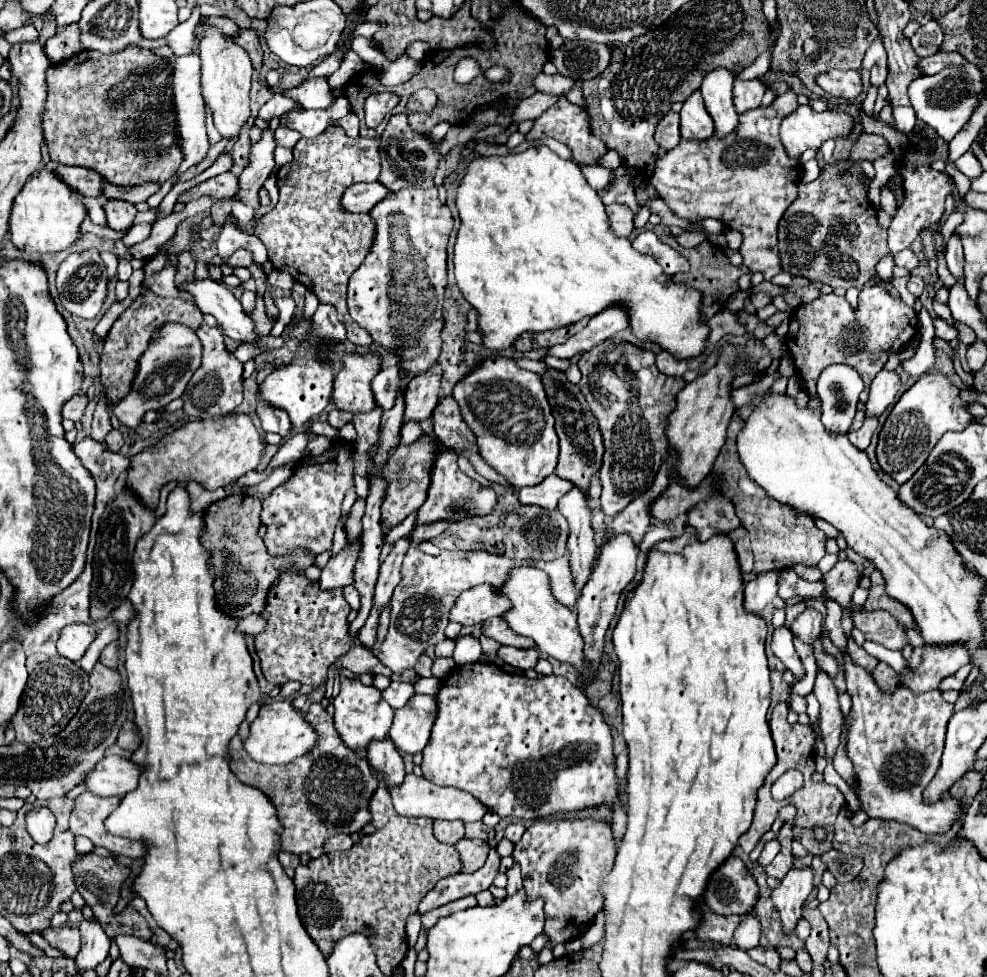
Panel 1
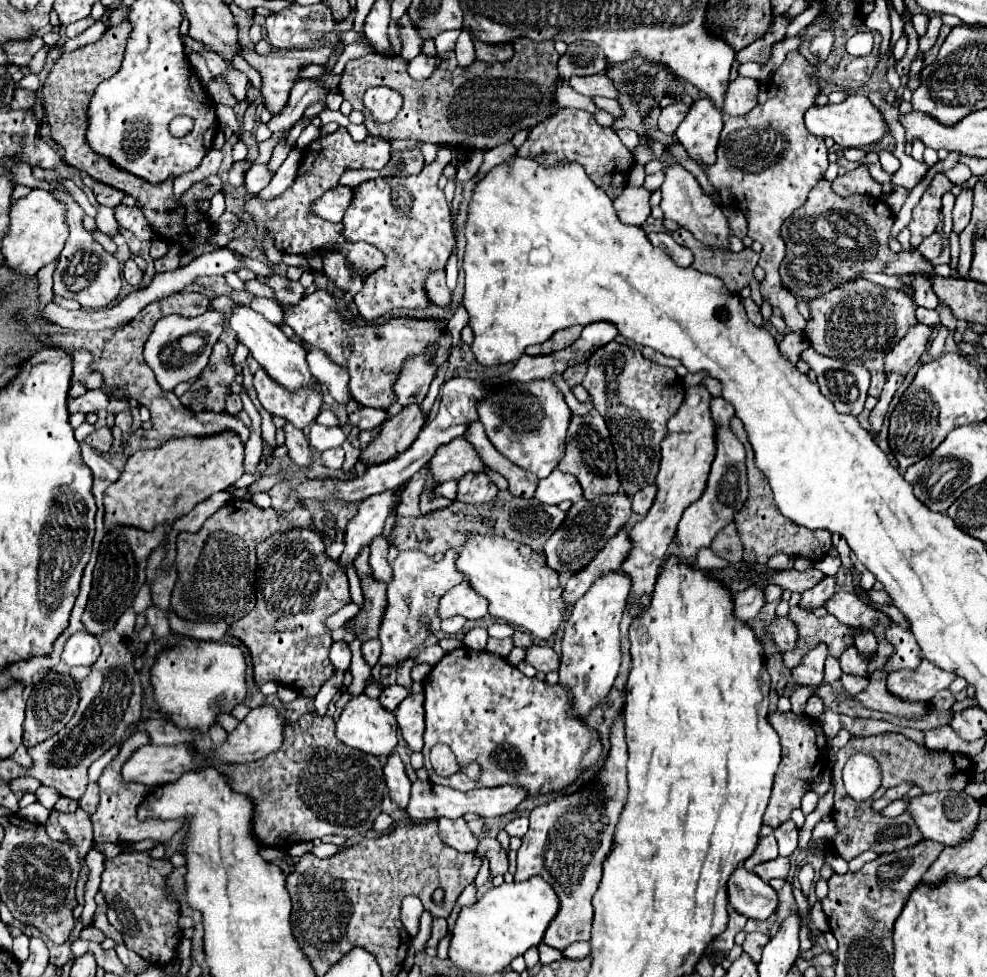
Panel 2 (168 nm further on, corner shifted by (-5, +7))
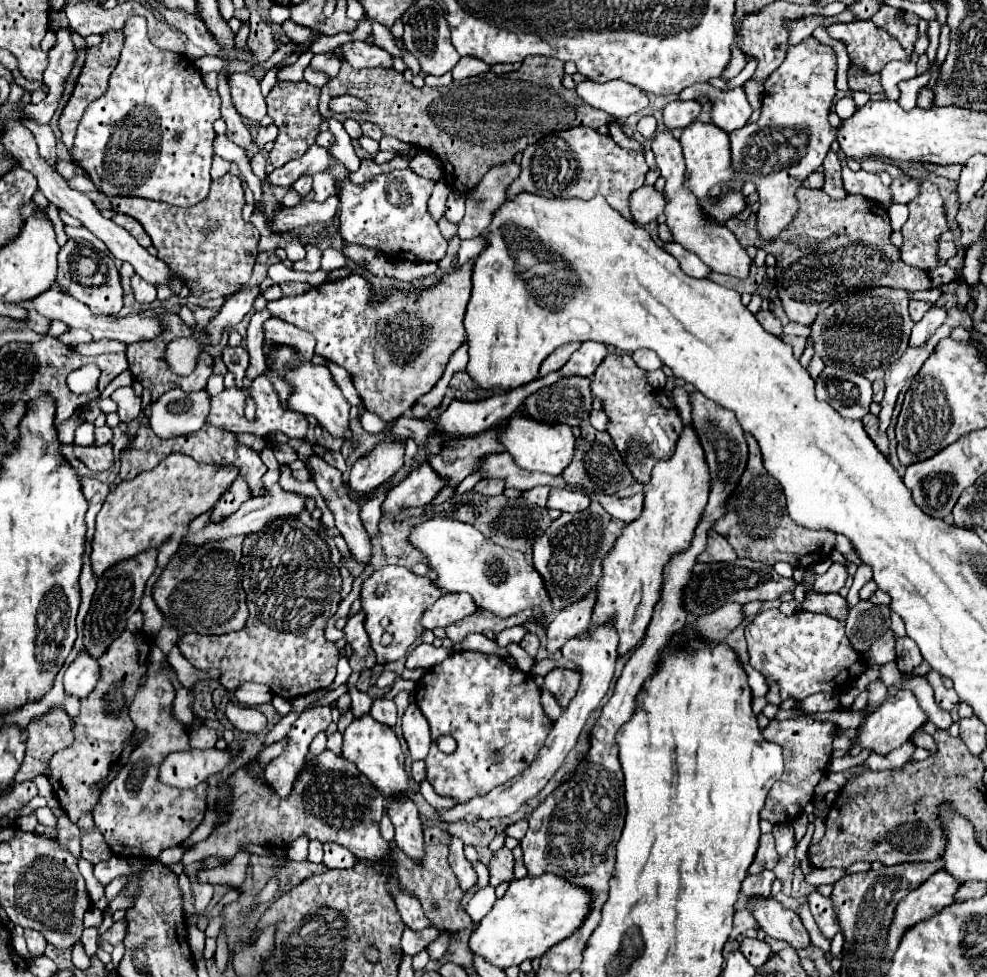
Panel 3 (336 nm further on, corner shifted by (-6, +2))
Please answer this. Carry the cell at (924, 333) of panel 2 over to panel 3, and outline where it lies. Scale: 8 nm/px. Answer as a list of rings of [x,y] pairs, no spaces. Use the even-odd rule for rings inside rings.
[[[932,305],[932,309],[914,325],[908,345],[910,345],[910,347],[922,347],[922,345],[930,339],[930,335],[932,335],[944,321],[946,321],[946,311],[940,309],[940,307],[936,307],[936,305]]]

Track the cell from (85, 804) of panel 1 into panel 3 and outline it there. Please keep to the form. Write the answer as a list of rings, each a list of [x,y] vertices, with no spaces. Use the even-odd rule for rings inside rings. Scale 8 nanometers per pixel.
[[[166,665],[156,675],[150,675],[146,679],[146,685],[138,689],[138,693],[134,697],[134,703],[130,705],[130,717],[136,725],[136,731],[144,733],[144,739],[134,749],[132,757],[122,767],[122,771],[116,775],[116,779],[104,787],[104,791],[98,799],[98,805],[92,811],[94,823],[100,829],[100,833],[104,835],[104,841],[108,843],[108,847],[112,849],[114,855],[124,857],[124,859],[132,859],[132,857],[156,859],[162,849],[180,845],[202,823],[204,813],[206,813],[206,783],[200,783],[198,787],[184,791],[184,789],[176,789],[176,787],[170,787],[170,785],[164,785],[164,783],[158,781],[158,767],[160,767],[162,759],[168,753],[190,749],[188,735],[186,735],[186,725],[180,723],[172,715],[172,703],[174,703],[174,697],[176,697],[176,689],[170,681],[170,673],[176,673],[176,671],[174,671],[172,665]]]

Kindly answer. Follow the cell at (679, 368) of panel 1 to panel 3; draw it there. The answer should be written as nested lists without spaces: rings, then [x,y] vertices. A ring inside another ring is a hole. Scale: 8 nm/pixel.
[[[638,349],[638,351],[634,351],[632,359],[636,361],[638,367],[642,367],[642,369],[646,369],[646,371],[654,371],[654,369],[662,369],[662,367],[664,367],[662,361],[660,361],[660,357],[658,357],[654,351],[648,351],[648,349]]]

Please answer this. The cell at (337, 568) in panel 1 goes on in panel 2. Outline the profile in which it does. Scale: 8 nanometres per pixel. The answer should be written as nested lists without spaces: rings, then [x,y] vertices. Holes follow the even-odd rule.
[[[407,482],[397,486],[395,492],[383,492],[383,494],[375,494],[369,496],[367,500],[363,500],[359,504],[357,516],[353,516],[353,520],[349,520],[347,524],[347,532],[345,532],[345,552],[339,558],[339,564],[353,564],[353,556],[357,556],[357,552],[361,550],[361,544],[371,544],[371,540],[383,532],[385,520],[397,510],[397,506],[401,504],[397,500],[399,492],[403,492],[407,488]]]

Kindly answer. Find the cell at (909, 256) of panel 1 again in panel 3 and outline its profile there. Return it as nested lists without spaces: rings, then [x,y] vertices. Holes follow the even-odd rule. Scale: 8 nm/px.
[[[946,231],[942,239],[938,239],[938,261],[948,261],[950,257],[954,257],[956,253],[956,245],[952,239],[952,233]]]

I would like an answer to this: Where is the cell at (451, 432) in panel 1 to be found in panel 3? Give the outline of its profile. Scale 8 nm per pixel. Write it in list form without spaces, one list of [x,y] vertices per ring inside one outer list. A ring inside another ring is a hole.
[[[534,487],[534,489],[528,489],[522,493],[522,499],[534,503],[534,505],[540,505],[540,507],[546,507],[546,501],[548,501],[548,493],[550,493],[550,487]]]

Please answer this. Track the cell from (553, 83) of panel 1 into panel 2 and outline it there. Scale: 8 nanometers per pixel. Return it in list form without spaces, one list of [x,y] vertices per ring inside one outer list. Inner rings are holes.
[[[595,74],[595,76],[573,76],[569,80],[569,86],[577,90],[583,96],[605,96],[605,98],[619,98],[619,90],[615,88],[613,80],[607,74]]]

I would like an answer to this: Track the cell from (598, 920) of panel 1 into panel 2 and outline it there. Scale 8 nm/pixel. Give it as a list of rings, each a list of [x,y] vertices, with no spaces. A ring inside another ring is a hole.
[[[589,942],[571,944],[569,948],[565,948],[563,956],[565,956],[565,958],[569,958],[569,960],[583,960],[585,956],[589,956]]]

